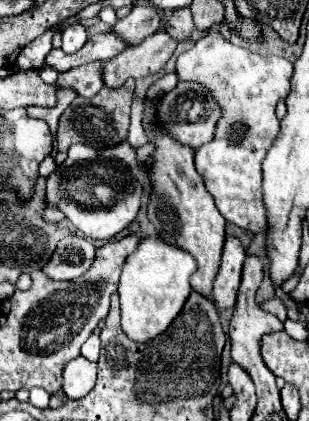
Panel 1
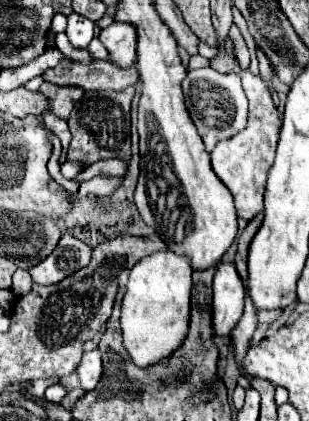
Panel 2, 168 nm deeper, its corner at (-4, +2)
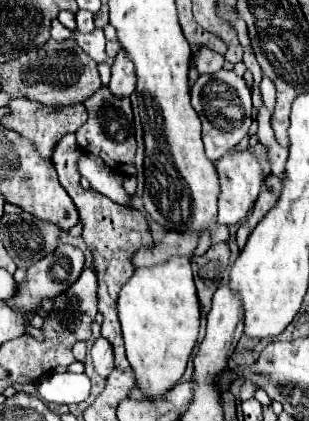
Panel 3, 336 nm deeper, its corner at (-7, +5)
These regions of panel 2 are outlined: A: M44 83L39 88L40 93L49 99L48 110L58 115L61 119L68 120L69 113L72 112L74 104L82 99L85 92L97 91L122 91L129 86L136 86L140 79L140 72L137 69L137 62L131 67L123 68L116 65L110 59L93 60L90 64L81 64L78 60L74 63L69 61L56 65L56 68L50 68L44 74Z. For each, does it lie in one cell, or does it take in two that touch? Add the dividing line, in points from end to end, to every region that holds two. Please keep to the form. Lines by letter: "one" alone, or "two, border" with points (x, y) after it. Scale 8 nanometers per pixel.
A: two, border (45, 81), (61, 85), (71, 84), (79, 86), (85, 91)

